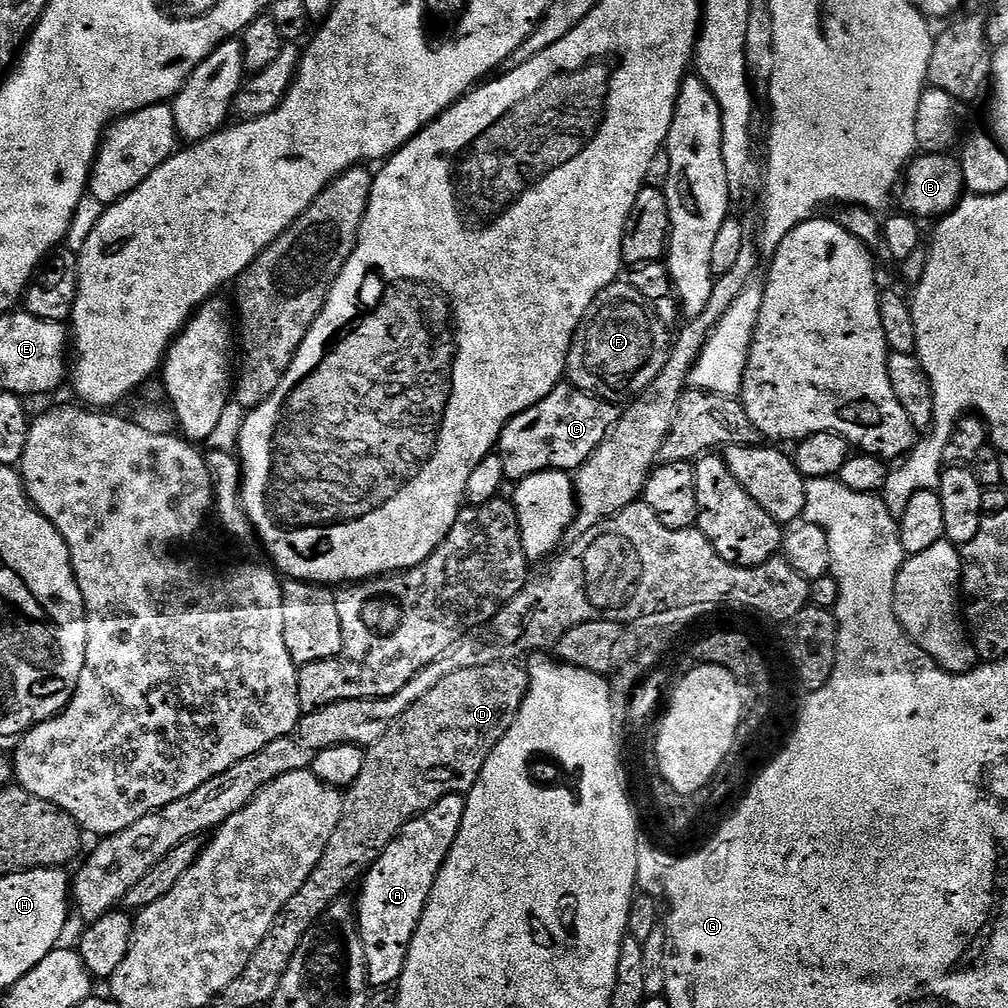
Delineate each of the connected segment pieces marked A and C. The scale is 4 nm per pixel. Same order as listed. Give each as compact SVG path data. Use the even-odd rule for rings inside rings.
M447 796L438 801L430 811L425 812L410 821L396 836L390 846L369 866L362 877L360 888L360 904L355 905L354 916L358 921L358 935L362 949L362 959L366 969L366 980L373 989L384 990L387 984L395 985L399 981L404 963L408 957L408 943L414 938L418 922L424 913L426 902L432 893L434 882L450 854L456 841L458 830L462 826L465 797Z
M568 386L556 387L549 396L539 400L534 407L527 408L522 414L515 416L510 423L505 424L498 445L498 455L504 467L505 477L509 481L519 482L539 472L575 473L594 454L595 448L606 438L617 419L618 412L613 405L597 400L595 396L588 396L585 392L577 392Z

